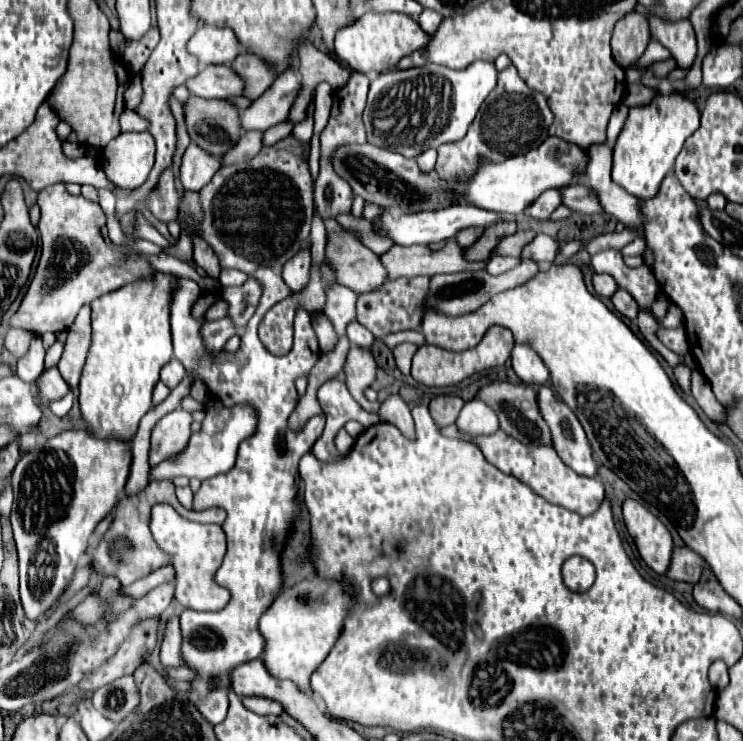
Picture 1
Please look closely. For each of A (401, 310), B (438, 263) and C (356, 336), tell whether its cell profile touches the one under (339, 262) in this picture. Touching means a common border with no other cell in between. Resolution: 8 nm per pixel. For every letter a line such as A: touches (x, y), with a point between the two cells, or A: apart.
A: touches (374, 289)
B: touches (383, 267)
C: apart

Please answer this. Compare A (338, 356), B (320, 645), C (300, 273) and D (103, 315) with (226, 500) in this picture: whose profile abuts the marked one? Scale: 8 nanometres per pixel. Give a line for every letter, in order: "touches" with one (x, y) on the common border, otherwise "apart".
A: touches (323, 353)
B: touches (258, 622)
C: touches (286, 283)
D: touches (169, 318)

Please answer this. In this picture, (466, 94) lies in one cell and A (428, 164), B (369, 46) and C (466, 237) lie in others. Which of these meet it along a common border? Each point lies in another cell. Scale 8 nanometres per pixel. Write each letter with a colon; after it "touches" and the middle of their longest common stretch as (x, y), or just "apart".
A: touches (426, 150)
B: touches (387, 69)
C: apart

